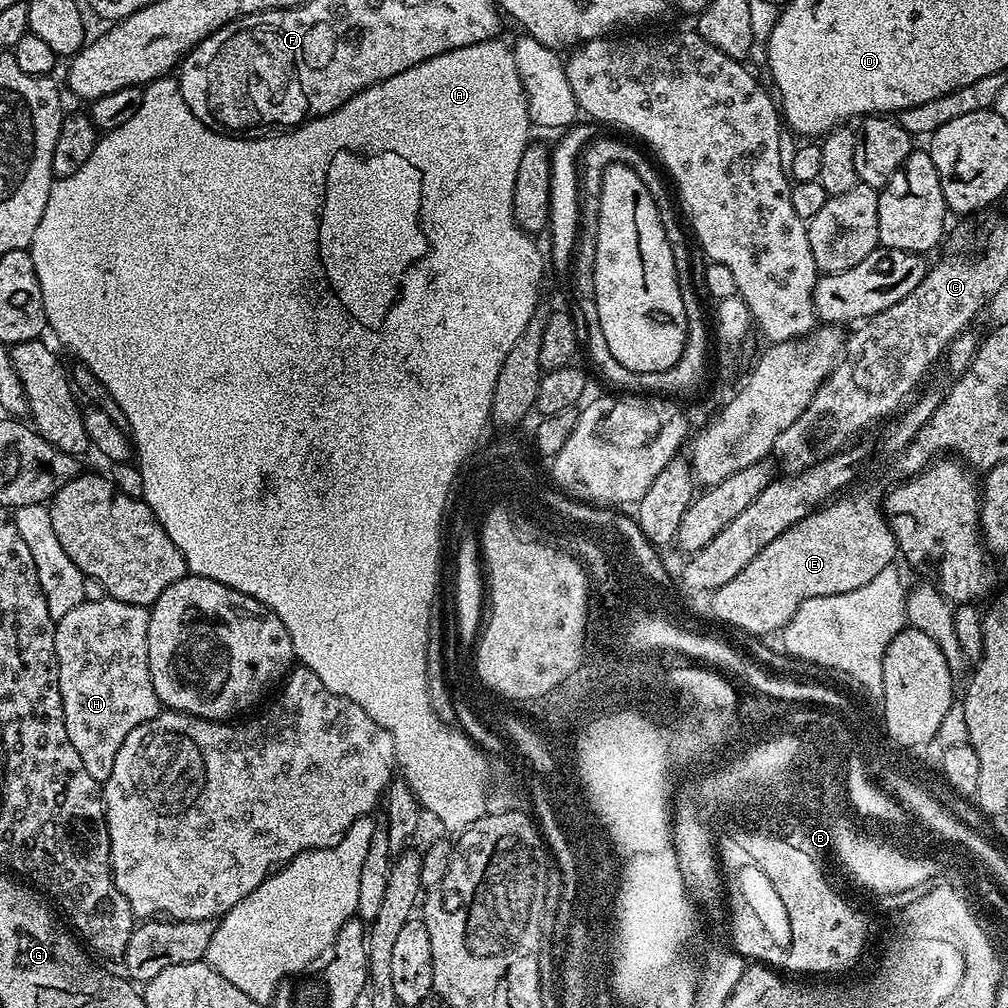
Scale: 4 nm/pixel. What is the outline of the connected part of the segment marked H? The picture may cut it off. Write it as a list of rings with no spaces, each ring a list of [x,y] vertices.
[[[111,598],[84,600],[61,620],[55,621],[56,626],[56,661],[58,662],[58,690],[62,694],[62,714],[66,718],[66,734],[70,734],[70,742],[78,755],[82,757],[82,766],[90,778],[98,782],[106,781],[114,771],[114,758],[118,758],[118,750],[122,750],[122,742],[126,742],[126,734],[146,722],[150,722],[159,712],[162,705],[158,694],[154,694],[154,682],[150,680],[150,662],[148,661],[148,613],[149,609],[142,604],[127,604]]]

